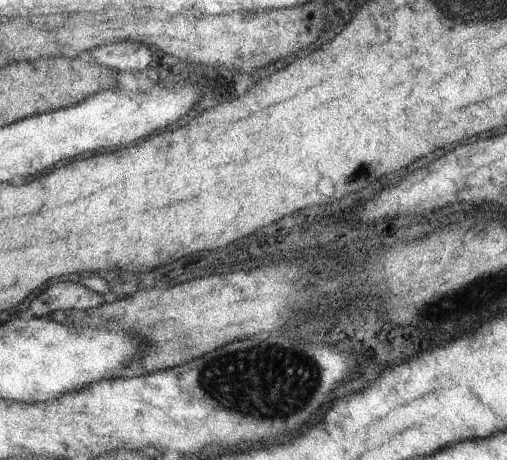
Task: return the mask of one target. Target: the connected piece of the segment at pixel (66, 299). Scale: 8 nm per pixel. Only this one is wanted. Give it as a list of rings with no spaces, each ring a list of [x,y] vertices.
[[[56,283],[42,291],[34,301],[30,303],[28,315],[34,318],[42,318],[56,310],[87,310],[100,307],[104,303],[104,297],[86,289],[78,283]]]

